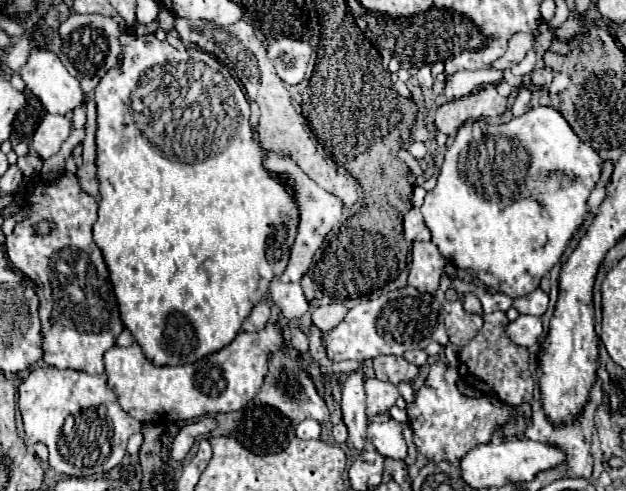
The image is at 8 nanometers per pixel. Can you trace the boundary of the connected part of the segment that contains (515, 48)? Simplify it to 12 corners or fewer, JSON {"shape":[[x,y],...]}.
{"shape":[[514,33],[490,69],[510,69],[536,45],[530,33]]}

